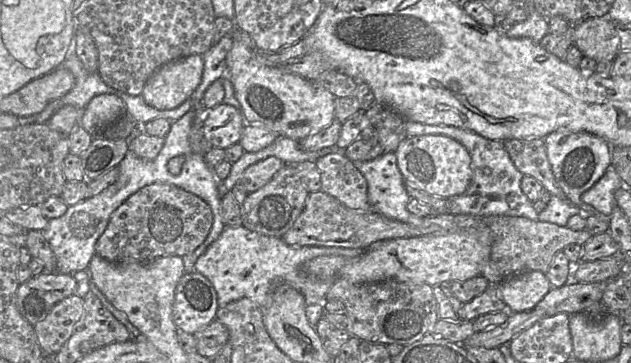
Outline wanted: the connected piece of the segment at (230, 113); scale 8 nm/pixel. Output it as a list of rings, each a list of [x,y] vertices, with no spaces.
[[[223,102],[208,111],[203,134],[211,147],[226,149],[239,143],[245,124],[242,111]]]

